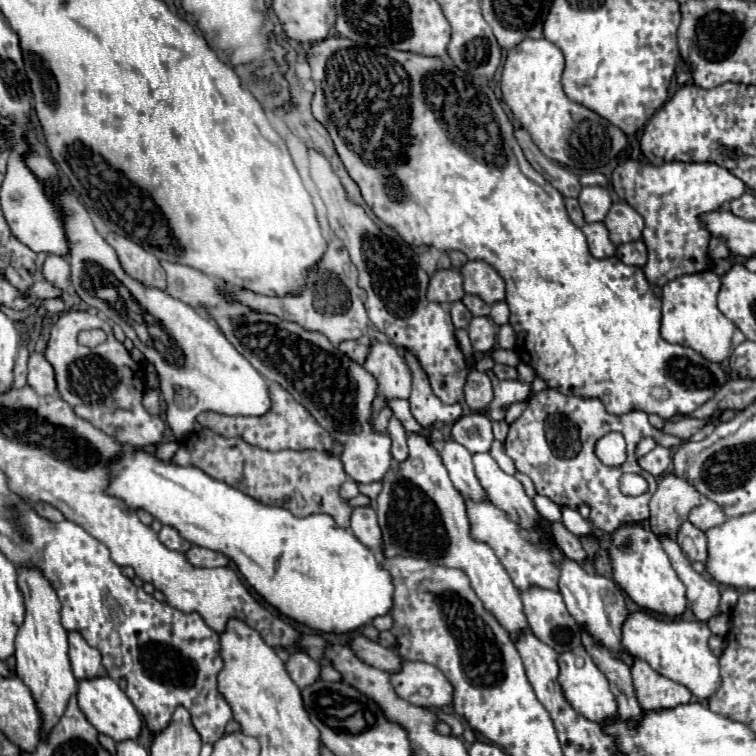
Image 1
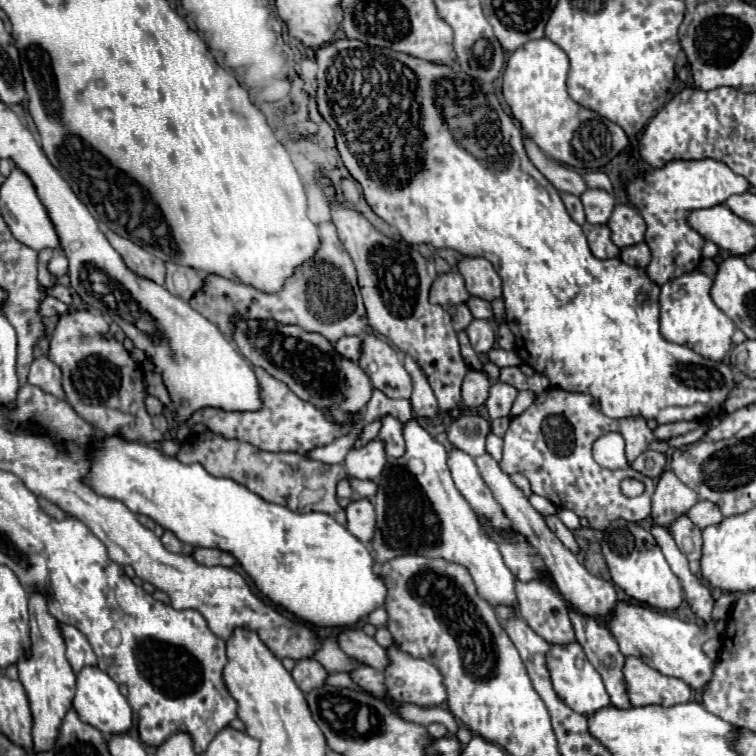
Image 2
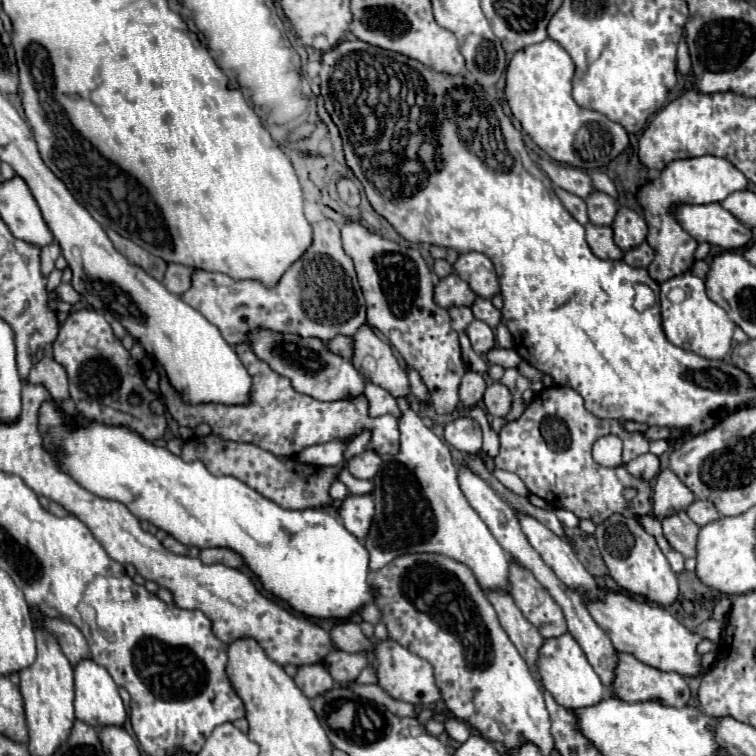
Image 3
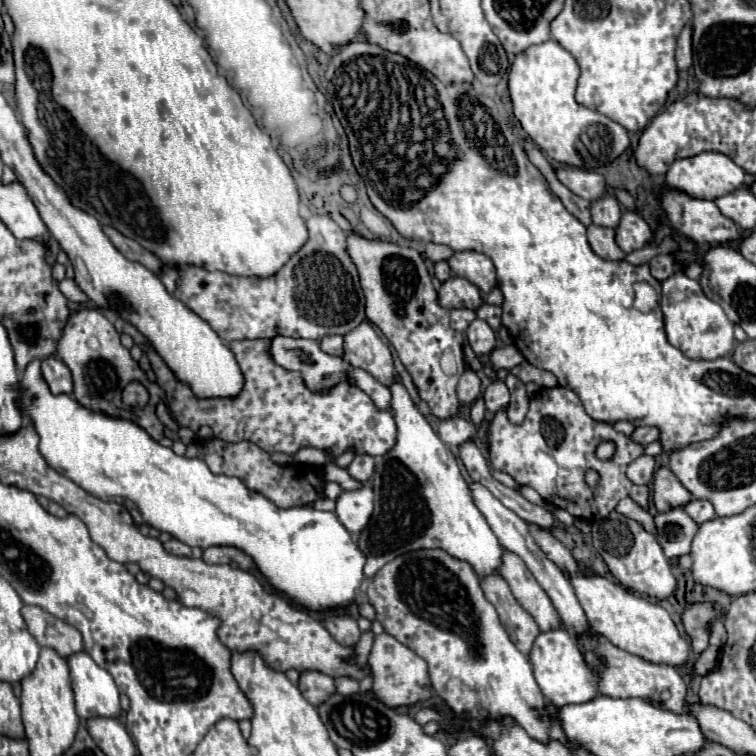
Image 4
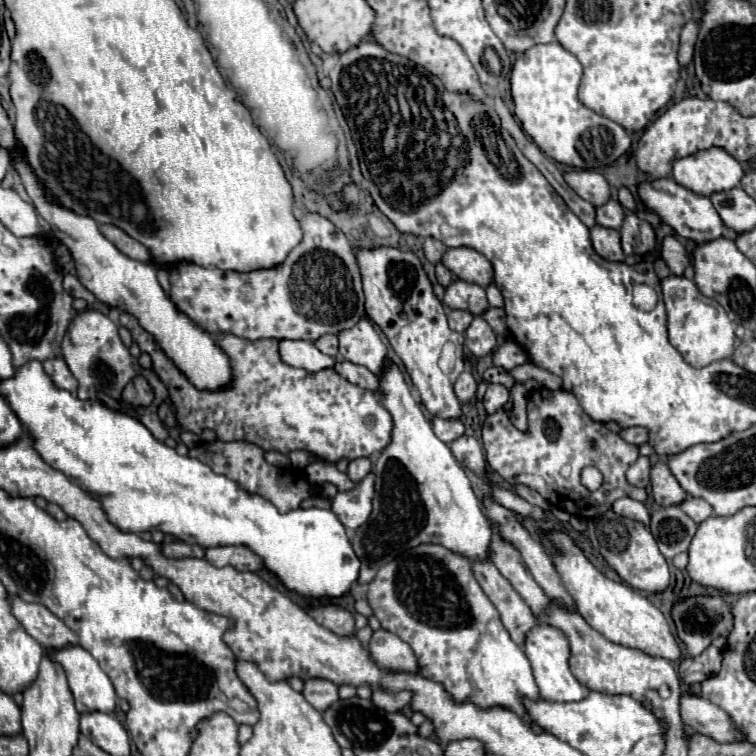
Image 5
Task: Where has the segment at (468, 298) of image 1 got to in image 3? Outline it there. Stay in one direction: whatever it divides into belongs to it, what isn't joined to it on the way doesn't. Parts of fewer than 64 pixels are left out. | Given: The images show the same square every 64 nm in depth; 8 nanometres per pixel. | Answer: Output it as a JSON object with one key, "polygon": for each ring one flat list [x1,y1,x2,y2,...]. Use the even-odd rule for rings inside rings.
{"polygon":[[478,298,478,300,474,302,474,306,472,306,472,312,474,312,474,316,476,316,478,320,486,322,490,328,496,328,496,326,500,324,500,310,494,308,492,302,486,300,486,298]]}

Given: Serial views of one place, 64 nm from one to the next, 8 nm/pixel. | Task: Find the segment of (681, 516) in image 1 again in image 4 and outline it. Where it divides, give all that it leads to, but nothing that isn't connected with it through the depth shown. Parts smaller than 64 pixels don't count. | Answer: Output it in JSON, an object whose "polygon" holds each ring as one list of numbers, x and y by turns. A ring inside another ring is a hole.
{"polygon":[[662,466,654,472,654,504,658,512,684,506,688,500,692,500,692,494,680,484,670,468]]}

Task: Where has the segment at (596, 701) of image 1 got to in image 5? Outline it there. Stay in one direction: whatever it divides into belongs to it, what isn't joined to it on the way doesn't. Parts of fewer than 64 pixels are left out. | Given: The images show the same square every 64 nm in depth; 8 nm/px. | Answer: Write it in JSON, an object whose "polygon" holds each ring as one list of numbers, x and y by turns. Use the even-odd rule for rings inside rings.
{"polygon":[[538,624,536,628,532,628,532,632,528,632,524,640,524,652,532,664,532,672,540,688,540,698,546,698,548,702,576,702,588,694,588,688,584,688,570,672,570,644,560,630]]}

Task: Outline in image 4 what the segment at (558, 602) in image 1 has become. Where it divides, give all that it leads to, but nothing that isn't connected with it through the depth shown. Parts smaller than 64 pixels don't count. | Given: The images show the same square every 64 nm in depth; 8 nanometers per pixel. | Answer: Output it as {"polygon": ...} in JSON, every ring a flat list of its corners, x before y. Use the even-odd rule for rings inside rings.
{"polygon":[[504,550,502,552,502,564,500,564,500,574,508,582,512,594,516,600,532,614,536,624,540,626,542,632,560,628,560,616,552,602,548,600,546,592,536,584,534,576,526,568,526,564,514,554]]}

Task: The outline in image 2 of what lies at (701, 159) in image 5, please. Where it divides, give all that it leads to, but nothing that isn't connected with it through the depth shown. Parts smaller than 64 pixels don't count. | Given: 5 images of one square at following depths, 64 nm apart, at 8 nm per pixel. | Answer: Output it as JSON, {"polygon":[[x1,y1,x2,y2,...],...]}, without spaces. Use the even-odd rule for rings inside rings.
{"polygon":[[704,158,704,160,672,160,664,168,654,170,650,174,642,174,634,178,628,186,630,202,640,210,648,230,646,244,650,246,652,260,646,268,652,282,658,286,698,268,702,260,704,238,686,224,688,212,696,208,710,208,716,204,724,204,728,196,742,194,748,190,748,180,740,174,734,174,724,162]]}

